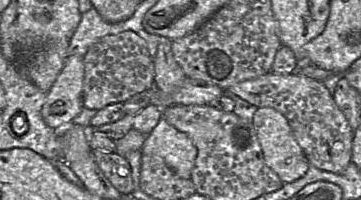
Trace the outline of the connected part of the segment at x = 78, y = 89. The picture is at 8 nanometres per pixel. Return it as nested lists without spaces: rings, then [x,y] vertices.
[[[78,55],[67,56],[58,77],[47,92],[41,115],[45,124],[62,130],[83,109],[84,60]]]

